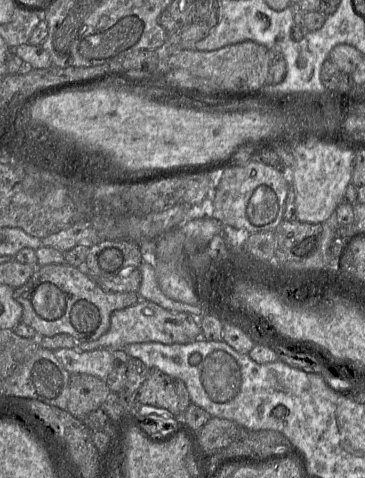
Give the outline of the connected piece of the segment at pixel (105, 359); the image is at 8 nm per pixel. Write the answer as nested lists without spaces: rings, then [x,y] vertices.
[[[60,348],[53,352],[70,374],[89,374],[105,380],[116,366],[116,359],[109,349],[78,351],[71,348]]]

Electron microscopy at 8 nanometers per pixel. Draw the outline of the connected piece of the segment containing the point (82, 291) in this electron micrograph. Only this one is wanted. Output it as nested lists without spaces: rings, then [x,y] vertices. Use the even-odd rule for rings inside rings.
[[[67,263],[40,267],[24,285],[14,288],[13,298],[22,306],[21,322],[32,327],[38,336],[66,334],[78,341],[97,340],[109,330],[114,311],[142,299],[138,292],[106,291],[78,267]]]

